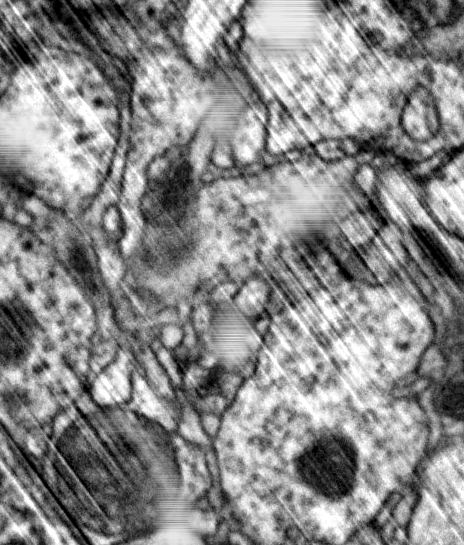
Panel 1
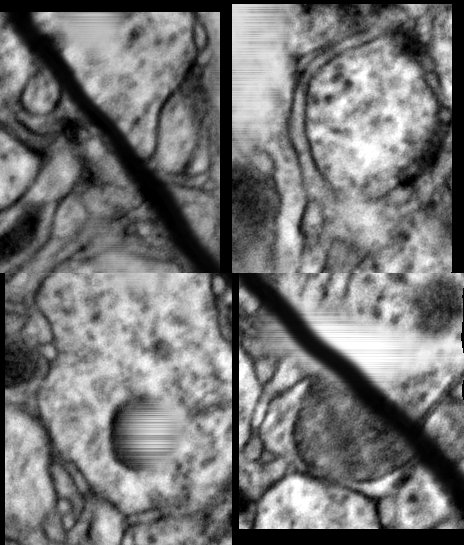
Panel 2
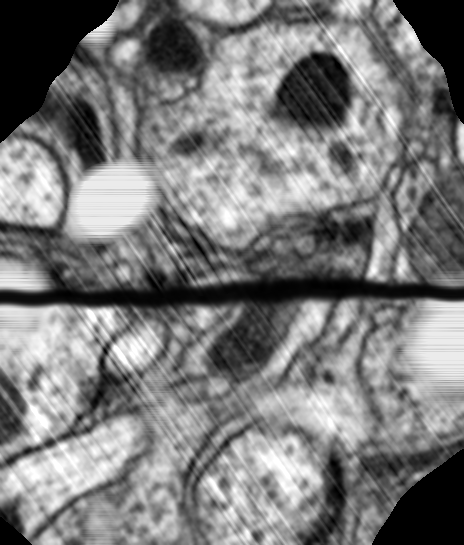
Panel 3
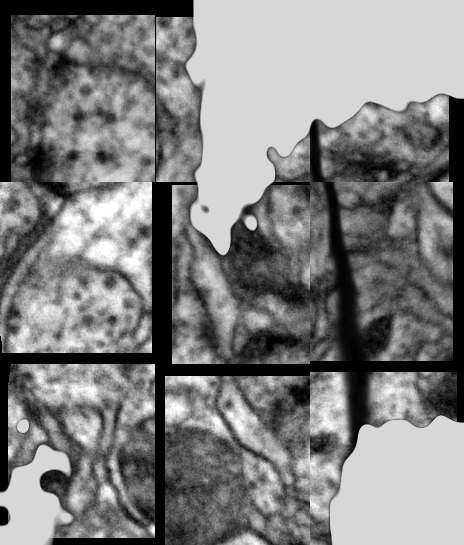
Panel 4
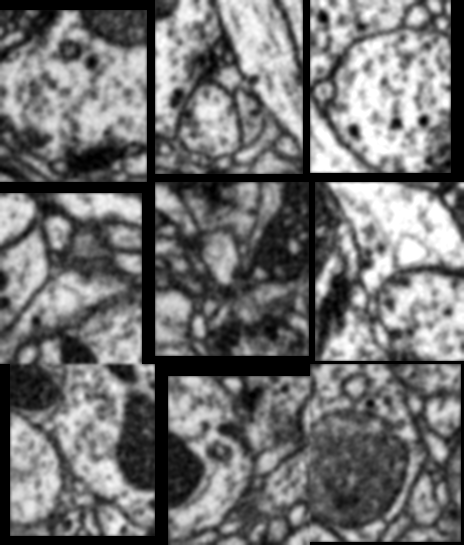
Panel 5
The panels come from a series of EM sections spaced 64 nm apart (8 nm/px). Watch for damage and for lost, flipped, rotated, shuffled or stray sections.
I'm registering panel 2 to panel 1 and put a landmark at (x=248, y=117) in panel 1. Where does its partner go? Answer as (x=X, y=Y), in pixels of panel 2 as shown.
(x=179, y=117)

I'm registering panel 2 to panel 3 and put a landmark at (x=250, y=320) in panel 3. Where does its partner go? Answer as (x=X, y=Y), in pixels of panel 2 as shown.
(x=238, y=226)

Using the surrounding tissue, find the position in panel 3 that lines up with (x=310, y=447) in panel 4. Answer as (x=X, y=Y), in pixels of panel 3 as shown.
(x=351, y=163)

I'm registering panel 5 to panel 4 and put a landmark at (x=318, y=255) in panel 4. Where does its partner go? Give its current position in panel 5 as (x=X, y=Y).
(x=191, y=255)

